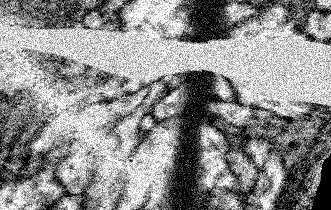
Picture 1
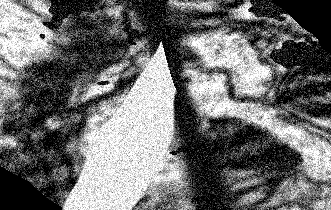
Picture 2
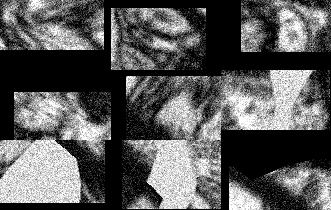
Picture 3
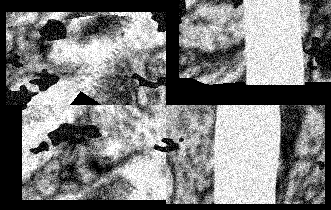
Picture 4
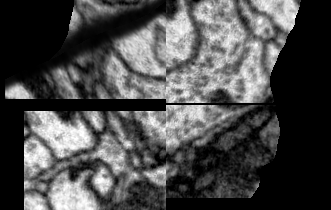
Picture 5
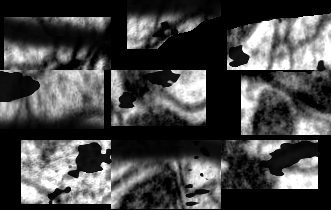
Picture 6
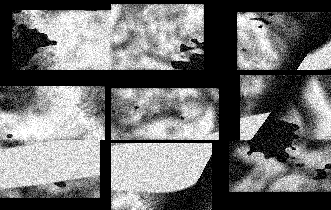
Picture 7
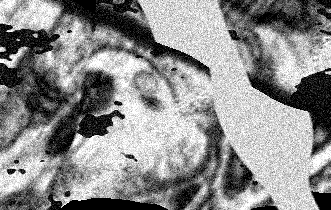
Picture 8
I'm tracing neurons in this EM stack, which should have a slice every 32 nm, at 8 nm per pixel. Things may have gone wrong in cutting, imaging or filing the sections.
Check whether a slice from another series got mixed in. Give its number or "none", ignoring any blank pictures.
1

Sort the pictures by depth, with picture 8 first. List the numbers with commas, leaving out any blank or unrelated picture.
8, 4, 7, 3, 5, 2, 6

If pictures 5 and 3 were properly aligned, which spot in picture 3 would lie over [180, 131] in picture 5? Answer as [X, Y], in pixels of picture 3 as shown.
[300, 114]

